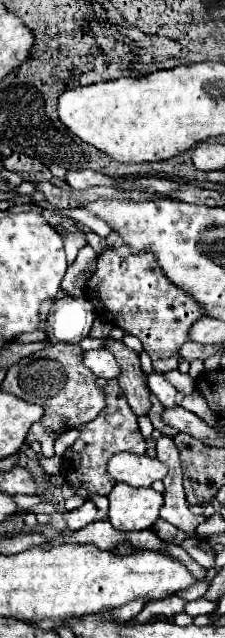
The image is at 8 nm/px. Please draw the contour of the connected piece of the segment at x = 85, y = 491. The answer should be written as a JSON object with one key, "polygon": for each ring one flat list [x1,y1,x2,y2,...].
{"polygon":[[117,379,107,381,107,385,103,387,105,393,105,407,103,411,89,423,79,427,79,437,77,441,63,453,63,467,61,467,61,475,65,479,65,483,71,485,71,489,75,491,75,495,83,497,85,501,89,501,91,495,107,495,113,489,113,479,107,475,107,461,111,459,111,455,117,455,121,451,129,451,129,453,137,453,137,455,145,455,147,445,145,439,139,431,137,425,137,415,131,411]]}

